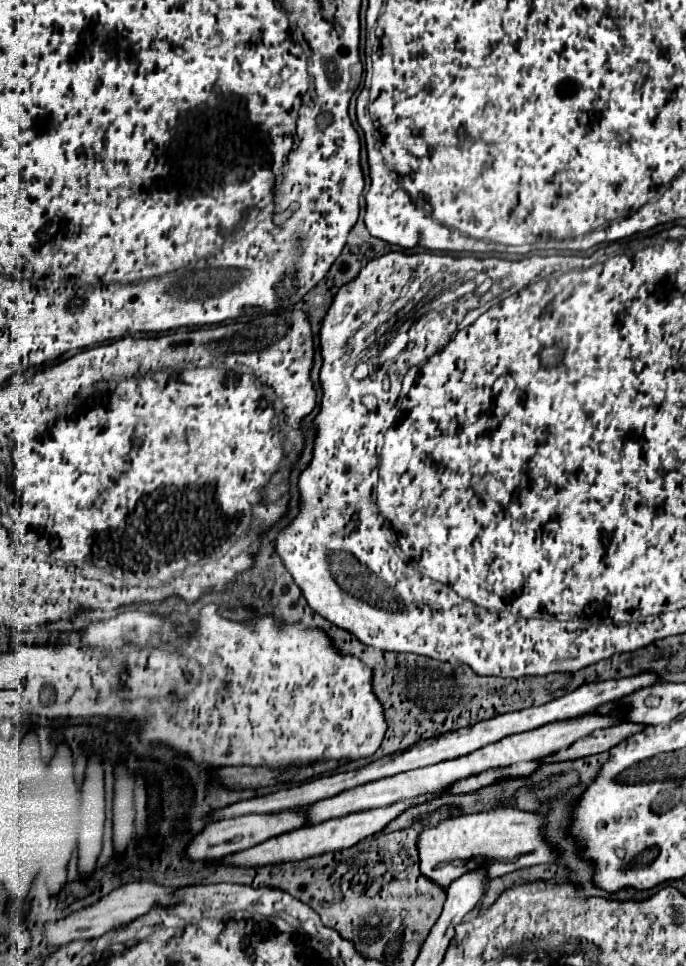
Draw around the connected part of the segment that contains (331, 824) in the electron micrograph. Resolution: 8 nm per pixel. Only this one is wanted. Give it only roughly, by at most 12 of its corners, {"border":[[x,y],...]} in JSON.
{"border":[[442,794],[352,812],[226,856],[274,864],[352,848]]}

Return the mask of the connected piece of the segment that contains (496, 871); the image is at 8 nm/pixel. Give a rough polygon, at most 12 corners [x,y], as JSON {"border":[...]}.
{"border":[[518,808],[424,826],[420,872],[442,890],[556,862],[542,814]]}

